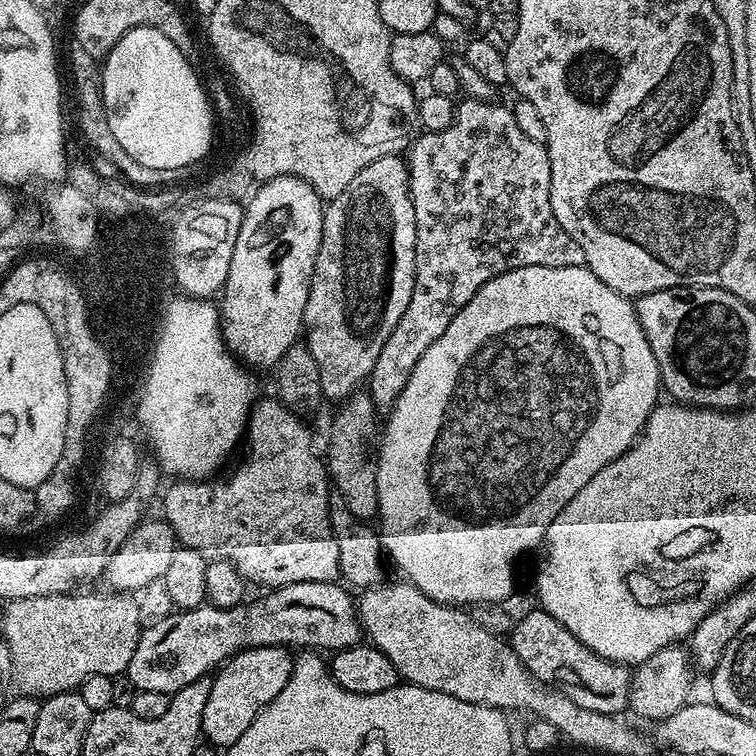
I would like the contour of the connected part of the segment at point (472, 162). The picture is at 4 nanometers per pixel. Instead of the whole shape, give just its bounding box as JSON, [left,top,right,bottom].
[366,99,584,409]

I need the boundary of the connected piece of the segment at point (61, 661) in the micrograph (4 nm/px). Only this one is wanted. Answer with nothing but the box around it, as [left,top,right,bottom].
[4,591,142,698]

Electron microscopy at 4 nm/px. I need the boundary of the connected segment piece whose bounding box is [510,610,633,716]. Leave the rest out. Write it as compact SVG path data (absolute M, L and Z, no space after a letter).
M543 610L528 612L515 621L510 633L514 654L522 666L542 683L559 686L578 707L594 710L598 714L615 716L629 707L632 675L629 665L616 664L613 660L594 654L566 626L562 626L550 613Z

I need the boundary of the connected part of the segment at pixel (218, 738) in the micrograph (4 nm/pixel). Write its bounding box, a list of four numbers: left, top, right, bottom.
[202,646,293,750]

